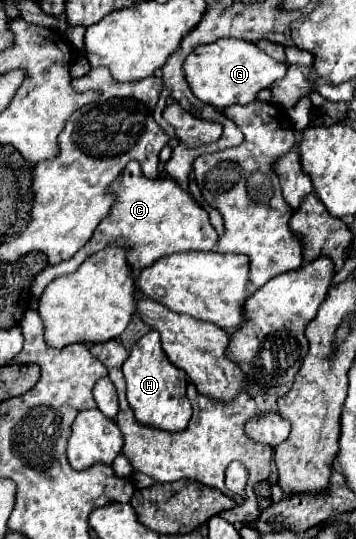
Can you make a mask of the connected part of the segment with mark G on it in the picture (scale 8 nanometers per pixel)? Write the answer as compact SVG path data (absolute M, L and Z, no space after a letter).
M220 39L208 45L198 45L182 63L184 77L192 89L192 93L216 107L226 109L228 105L248 105L256 99L256 93L270 87L274 81L286 75L286 65L274 61L254 43L242 39Z

